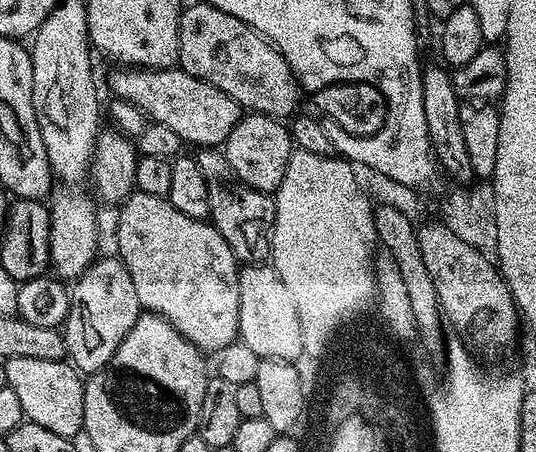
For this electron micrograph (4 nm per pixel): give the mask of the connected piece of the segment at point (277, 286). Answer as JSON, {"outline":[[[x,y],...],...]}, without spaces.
{"outline":[[[266,262],[245,265],[238,273],[240,286],[240,314],[238,334],[261,359],[297,361],[303,355],[300,318],[296,314],[296,302],[288,294],[288,286],[276,269]]]}

